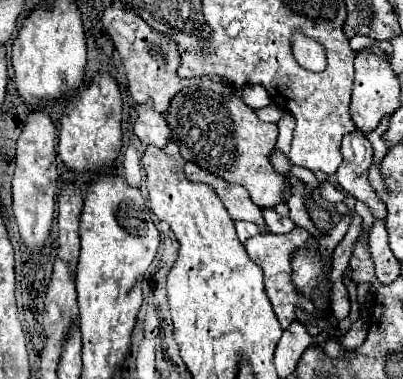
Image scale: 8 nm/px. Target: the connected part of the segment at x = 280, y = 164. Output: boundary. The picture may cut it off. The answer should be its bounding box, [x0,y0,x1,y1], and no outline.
[270,149,292,179]

